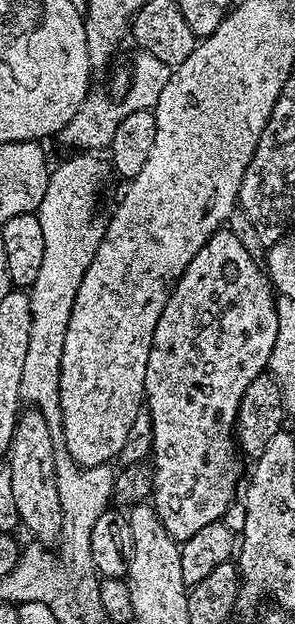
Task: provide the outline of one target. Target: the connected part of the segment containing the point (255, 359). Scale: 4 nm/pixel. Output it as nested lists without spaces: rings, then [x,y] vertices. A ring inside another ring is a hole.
[[[221,227],[213,232],[207,241],[203,243],[203,247],[199,247],[199,251],[191,263],[182,271],[180,277],[177,278],[176,285],[169,290],[169,298],[165,301],[163,311],[159,315],[159,323],[155,327],[153,332],[153,342],[149,348],[149,352],[145,359],[145,384],[143,386],[143,401],[145,409],[149,411],[149,419],[151,421],[151,427],[149,427],[149,433],[152,438],[151,448],[151,462],[153,461],[153,477],[151,473],[151,495],[153,491],[153,498],[151,498],[151,504],[154,512],[157,513],[158,520],[161,521],[174,541],[178,543],[185,542],[197,531],[203,529],[208,524],[215,524],[220,522],[225,516],[224,513],[228,511],[229,504],[233,501],[233,492],[237,489],[237,457],[233,454],[233,425],[236,426],[237,416],[240,412],[241,403],[243,398],[248,394],[251,383],[257,377],[262,376],[263,370],[269,364],[269,356],[273,353],[273,347],[275,345],[275,339],[277,338],[277,311],[279,308],[278,302],[273,299],[275,297],[274,290],[271,288],[271,281],[263,281],[261,279],[261,291],[263,295],[259,295],[255,289],[257,289],[257,275],[253,275],[253,295],[245,295],[241,291],[241,295],[235,295],[235,291],[231,289],[229,285],[229,295],[199,295],[201,293],[201,287],[217,287],[217,283],[221,279],[233,279],[233,277],[223,277],[223,275],[235,275],[235,267],[237,267],[237,259],[233,261],[235,257],[235,251],[231,247],[239,243],[235,243],[235,239],[238,234],[230,231],[228,228]],[[229,267],[231,273],[223,273],[223,269]]]

